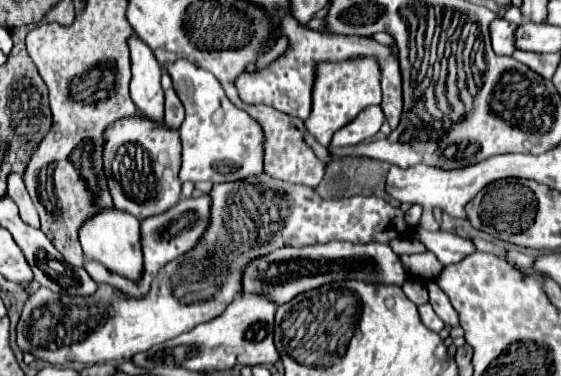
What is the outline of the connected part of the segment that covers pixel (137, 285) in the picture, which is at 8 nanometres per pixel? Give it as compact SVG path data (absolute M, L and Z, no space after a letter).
M203 194L199 198L181 198L165 214L151 216L151 218L141 222L141 244L143 244L143 256L145 256L145 272L143 272L143 278L139 282L125 280L123 276L117 276L113 272L109 272L107 268L103 268L97 262L85 262L85 270L89 272L89 276L95 282L113 284L113 288L117 288L119 292L125 292L125 296L133 296L133 298L145 296L145 292L149 292L151 280L157 276L157 272L169 260L173 260L177 256L183 256L185 252L193 250L197 246L197 242L201 240L201 236L205 236L203 232L209 228L209 224L211 224L211 200L209 200L207 194Z

